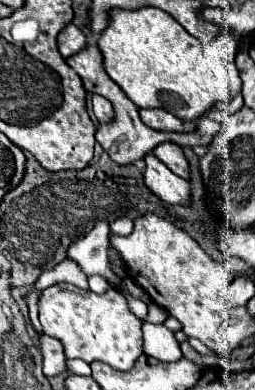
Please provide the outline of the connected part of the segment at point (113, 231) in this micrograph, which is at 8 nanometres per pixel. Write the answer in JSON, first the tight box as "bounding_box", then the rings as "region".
{"bounding_box":[110,218,132,236],"region":[[[118,218],[110,224],[110,236],[128,236],[132,232],[132,222],[128,218]]]}

